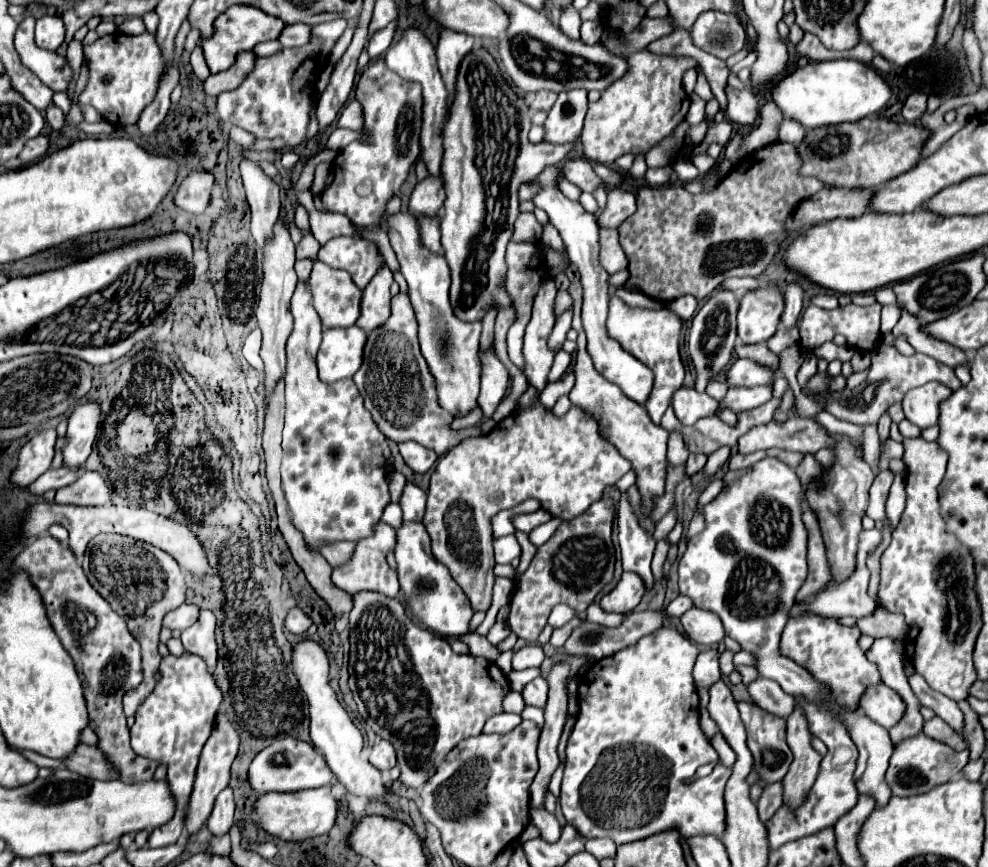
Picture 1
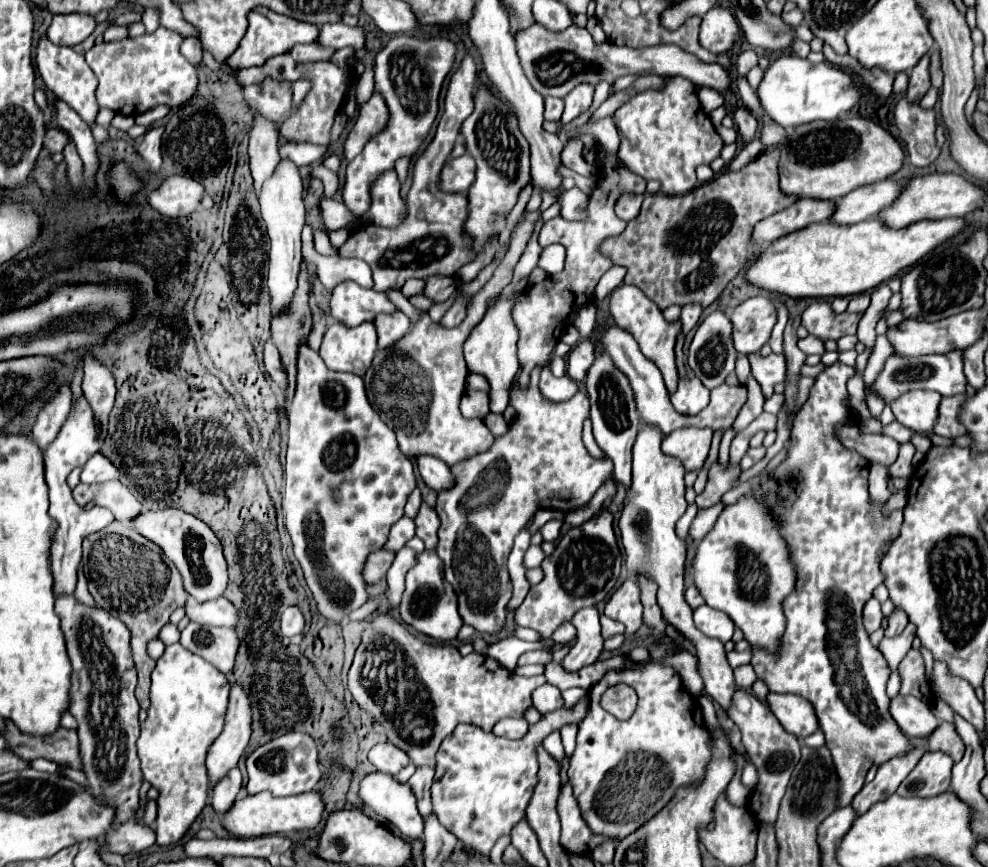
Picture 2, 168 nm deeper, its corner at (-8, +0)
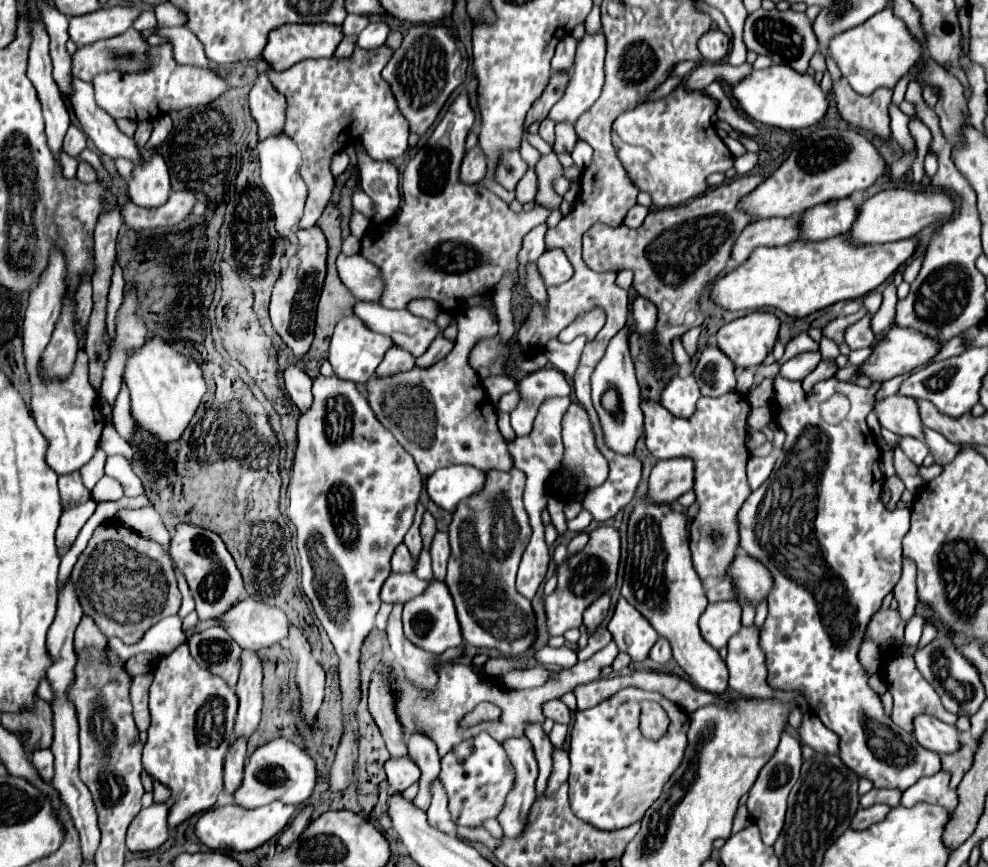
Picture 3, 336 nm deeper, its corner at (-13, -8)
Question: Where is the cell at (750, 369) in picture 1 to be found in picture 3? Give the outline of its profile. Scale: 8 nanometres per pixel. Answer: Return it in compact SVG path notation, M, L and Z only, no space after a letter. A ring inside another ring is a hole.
M805 352L799 354L795 358L791 358L789 362L785 362L779 370L781 378L787 380L803 380L811 370L815 370L815 366L821 362L821 354L819 352Z

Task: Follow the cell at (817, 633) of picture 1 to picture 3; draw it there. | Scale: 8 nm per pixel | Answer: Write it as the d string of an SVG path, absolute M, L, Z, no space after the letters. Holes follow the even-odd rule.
M775 378L775 420L779 422L779 426L787 432L787 440L783 444L783 452L777 458L773 476L769 476L769 480L765 480L765 484L761 484L761 488L757 488L743 504L743 508L737 514L739 520L739 538L741 538L741 548L745 552L749 552L751 556L757 556L757 560L761 560L775 578L775 588L769 596L769 614L767 620L761 628L761 650L765 652L765 662L767 662L767 670L769 670L769 686L775 690L797 690L807 704L811 706L811 710L819 716L819 720L833 730L839 736L839 758L843 760L843 764L853 770L859 778L867 778L871 780L877 788L907 788L911 784L915 784L919 778L923 776L933 776L941 770L941 762L939 762L939 754L925 750L923 746L917 744L917 740L913 738L913 734L905 732L905 730L893 730L893 720L887 716L881 696L869 686L869 672L861 666L859 662L859 648L863 644L865 638L865 630L867 624L871 620L871 616L881 608L883 598L893 592L897 580L901 578L901 540L903 536L909 532L909 510L893 510L889 512L885 508L885 504L881 502L881 490L885 484L885 476L879 470L879 458L881 452L877 448L875 436L869 430L865 418L867 414L873 410L873 402L875 402L875 394L879 390L879 382L873 382L869 388L857 386L857 384L849 384L849 382L841 382L835 378L823 380L813 388L813 394L809 398L805 398L805 392L801 385L801 381L785 380L785 378ZM833 394L843 394L849 400L829 400Z

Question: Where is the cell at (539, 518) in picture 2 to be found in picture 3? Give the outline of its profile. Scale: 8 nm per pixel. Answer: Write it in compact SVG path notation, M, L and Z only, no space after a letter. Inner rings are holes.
M581 510L581 514L579 514L577 518L573 518L573 520L569 520L567 526L569 526L571 532L583 532L583 530L591 524L591 520L593 520L593 518L589 516L589 512L583 512L583 510Z

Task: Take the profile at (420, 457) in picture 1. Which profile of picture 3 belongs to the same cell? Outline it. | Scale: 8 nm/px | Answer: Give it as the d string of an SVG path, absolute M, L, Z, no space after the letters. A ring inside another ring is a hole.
M469 466L441 468L427 478L427 494L437 506L441 506L447 512L453 512L459 500L481 490L483 480L485 474L477 468Z

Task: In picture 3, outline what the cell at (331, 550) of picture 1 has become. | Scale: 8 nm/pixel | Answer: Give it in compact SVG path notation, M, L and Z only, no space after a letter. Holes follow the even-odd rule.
M393 572L383 588L381 588L381 600L383 602L389 602L389 604L395 604L395 602L407 602L411 600L413 596L421 594L425 590L425 584L423 580L419 580L413 572L405 572L405 574L399 574L399 572Z

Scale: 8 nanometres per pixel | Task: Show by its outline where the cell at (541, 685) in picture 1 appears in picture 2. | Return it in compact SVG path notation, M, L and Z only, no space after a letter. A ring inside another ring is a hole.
M544 684L544 686L536 688L532 692L532 700L534 700L534 708L540 714L548 714L548 712L560 710L564 706L564 700L560 696L560 690L556 686L552 686L552 684Z

